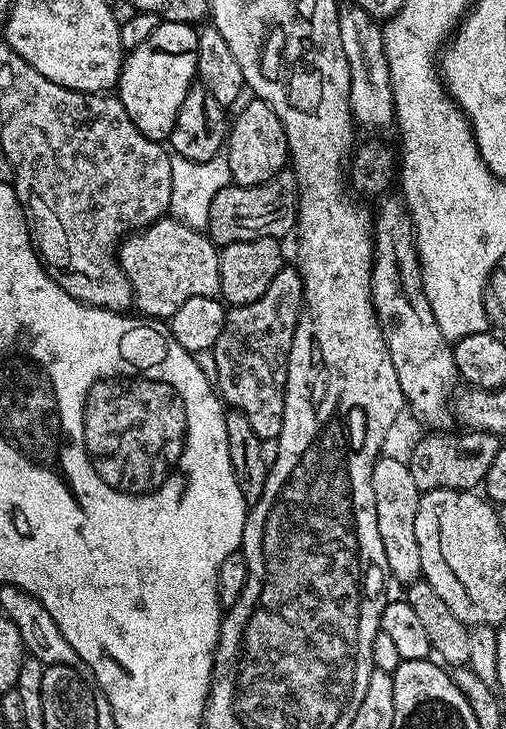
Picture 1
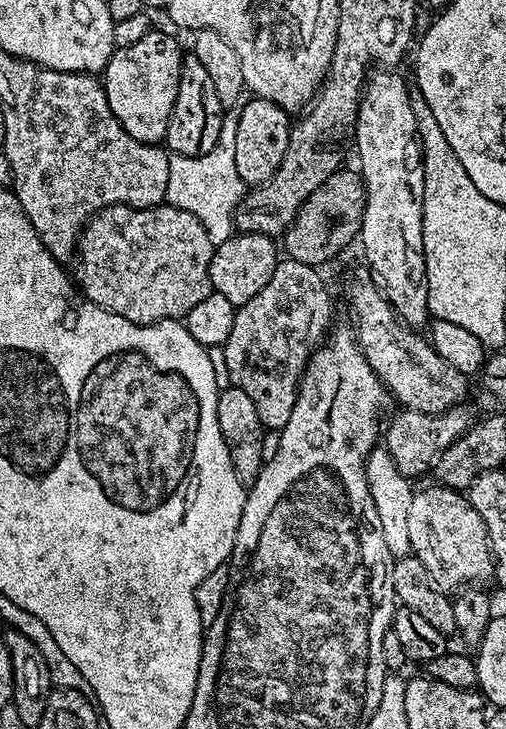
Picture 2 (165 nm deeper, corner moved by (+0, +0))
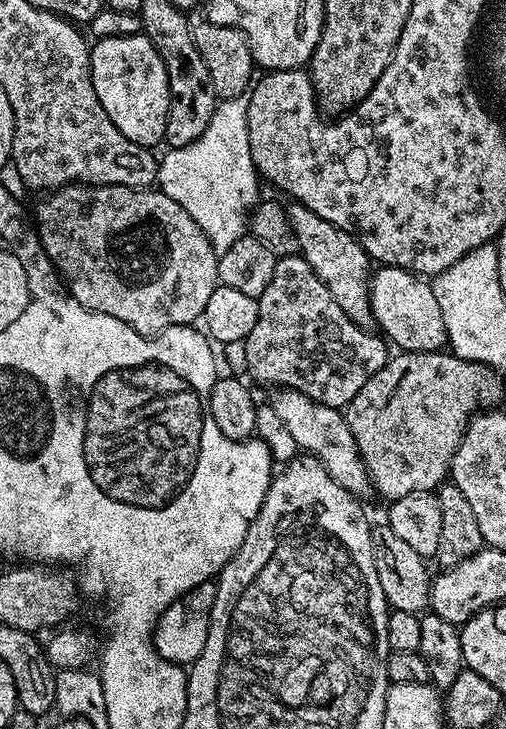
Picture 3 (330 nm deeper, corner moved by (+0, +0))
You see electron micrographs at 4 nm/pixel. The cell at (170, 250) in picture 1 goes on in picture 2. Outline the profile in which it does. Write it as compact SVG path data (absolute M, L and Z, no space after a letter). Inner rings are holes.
M167 202L155 208L132 208L128 204L110 204L107 208L101 208L99 211L93 212L80 233L78 247L74 252L74 257L76 256L74 280L79 291L87 299L95 302L99 308L105 308L106 311L118 314L135 324L158 324L162 320L175 320L187 316L188 312L194 310L194 306L198 306L198 302L202 302L202 298L206 298L209 292L212 291L210 262L212 261L213 247L212 239L206 234L202 222L198 222L198 218L194 218L194 214L190 214L181 208L174 208Z

